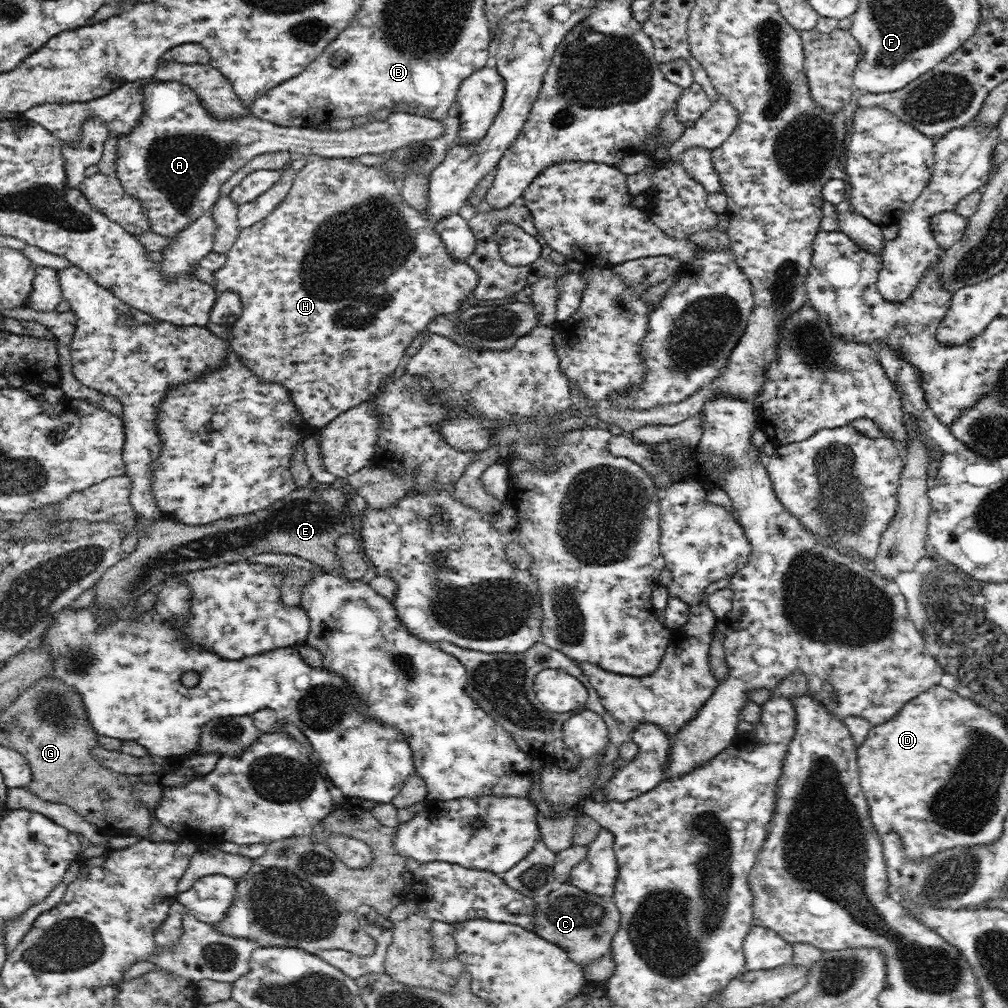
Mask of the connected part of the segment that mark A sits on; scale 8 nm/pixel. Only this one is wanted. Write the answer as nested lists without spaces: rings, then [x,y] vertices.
[[[150,81],[142,90],[142,98],[141,122],[131,134],[118,138],[116,173],[123,190],[140,201],[151,231],[162,236],[174,236],[191,222],[198,220],[198,216],[209,213],[219,199],[221,186],[234,172],[256,156],[284,151],[296,156],[318,155],[321,158],[353,159],[365,154],[381,155],[405,149],[406,146],[434,140],[444,134],[442,120],[422,118],[404,112],[391,113],[382,122],[376,122],[371,117],[359,120],[353,128],[344,132],[331,129],[329,125],[325,130],[277,126],[253,114],[245,115],[242,119],[214,119],[214,115],[210,115],[192,88],[176,81]]]

